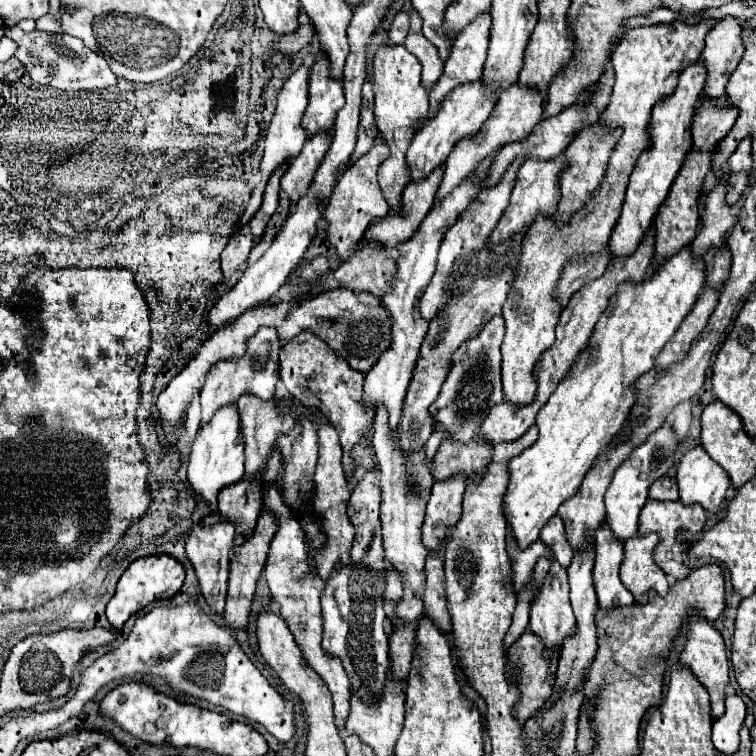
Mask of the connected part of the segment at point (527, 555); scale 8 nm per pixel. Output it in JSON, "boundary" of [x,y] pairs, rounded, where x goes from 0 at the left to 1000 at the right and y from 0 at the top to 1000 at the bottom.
{"boundary":[[[672,698],[672,709],[669,709],[669,728],[677,743],[677,767],[680,767],[680,778],[690,780],[701,765],[704,765],[704,751],[709,746],[709,741],[714,735],[728,735],[728,728],[722,725],[722,720],[717,714],[709,714],[704,722],[698,722],[698,728],[688,728],[677,712],[677,704]]]}

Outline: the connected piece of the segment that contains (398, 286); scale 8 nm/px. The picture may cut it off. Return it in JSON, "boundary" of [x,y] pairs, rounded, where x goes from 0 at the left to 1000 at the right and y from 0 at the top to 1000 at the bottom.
{"boundary":[[[651,201],[646,209],[640,209],[640,214],[635,214],[635,220],[614,241],[608,241],[608,246],[603,246],[603,251],[598,251],[598,257],[587,259],[579,270],[574,270],[569,275],[569,280],[558,291],[556,302],[550,304],[550,310],[540,320],[524,325],[526,360],[521,365],[521,373],[516,373],[513,386],[505,392],[508,407],[519,415],[519,423],[521,423],[519,458],[503,471],[503,479],[497,479],[497,484],[484,495],[484,505],[481,505],[481,529],[492,537],[508,534],[513,540],[516,566],[521,571],[526,569],[526,558],[529,558],[529,550],[532,550],[534,521],[540,516],[540,505],[545,503],[545,489],[550,484],[556,455],[558,455],[558,450],[566,439],[566,423],[556,418],[553,399],[556,399],[569,368],[574,365],[579,325],[587,315],[587,307],[603,294],[603,288],[619,275],[619,267],[632,257],[632,251],[635,251],[632,246],[646,233],[646,225],[648,225],[656,206],[659,206],[659,201]]]}

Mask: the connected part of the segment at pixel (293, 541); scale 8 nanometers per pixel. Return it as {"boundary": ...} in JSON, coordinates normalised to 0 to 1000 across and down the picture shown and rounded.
{"boundary":[[[357,643],[354,651],[349,651],[349,669],[354,669],[370,685],[368,704],[357,717],[357,733],[354,733],[354,743],[352,743],[352,751],[349,751],[349,762],[354,767],[360,791],[368,796],[370,815],[376,817],[384,836],[389,839],[397,860],[402,860],[402,865],[399,865],[402,873],[431,902],[431,907],[439,918],[439,926],[442,926],[444,960],[447,960],[450,971],[455,971],[458,968],[458,950],[460,950],[460,942],[463,942],[466,915],[463,915],[463,897],[455,889],[455,881],[452,881],[450,870],[444,870],[439,865],[431,865],[423,854],[423,847],[426,847],[423,783],[429,780],[429,770],[421,765],[421,759],[410,749],[407,725],[405,725],[405,717],[402,717],[402,704],[399,704],[397,690],[384,677],[384,672],[373,664],[373,656],[362,643]]]}

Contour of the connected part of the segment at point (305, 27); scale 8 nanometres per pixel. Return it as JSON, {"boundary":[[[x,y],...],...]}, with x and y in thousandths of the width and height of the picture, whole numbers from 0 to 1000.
{"boundary":[[[405,26],[405,29],[397,29],[397,34],[389,45],[370,48],[365,58],[376,71],[392,71],[413,56],[413,48],[415,48],[415,34],[410,26]]]}

